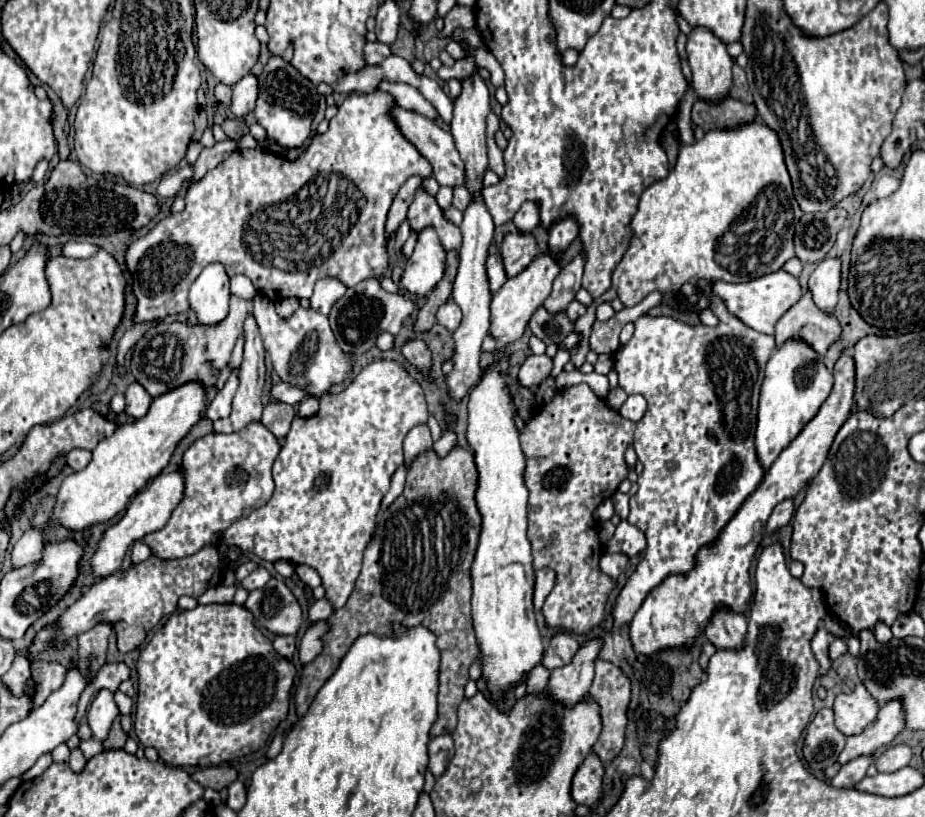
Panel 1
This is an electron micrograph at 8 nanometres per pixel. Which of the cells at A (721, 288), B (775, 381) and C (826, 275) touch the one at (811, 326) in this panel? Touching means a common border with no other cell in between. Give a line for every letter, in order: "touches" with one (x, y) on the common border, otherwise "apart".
A: touches (786, 311)
B: touches (802, 340)
C: touches (816, 303)

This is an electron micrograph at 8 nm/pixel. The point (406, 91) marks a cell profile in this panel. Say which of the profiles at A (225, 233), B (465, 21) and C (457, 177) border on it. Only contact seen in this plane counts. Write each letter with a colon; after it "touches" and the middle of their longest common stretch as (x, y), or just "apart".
A: touches (386, 92)
B: apart
C: touches (414, 110)

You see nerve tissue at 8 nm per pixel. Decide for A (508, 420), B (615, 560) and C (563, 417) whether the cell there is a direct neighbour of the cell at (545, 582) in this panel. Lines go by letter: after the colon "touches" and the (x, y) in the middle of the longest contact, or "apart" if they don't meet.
A: touches (533, 592)
B: apart
C: touches (554, 583)

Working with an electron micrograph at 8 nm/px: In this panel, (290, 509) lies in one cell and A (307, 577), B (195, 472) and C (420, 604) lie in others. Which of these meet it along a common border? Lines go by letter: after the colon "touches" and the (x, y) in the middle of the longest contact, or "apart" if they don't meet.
A: touches (312, 568)
B: touches (267, 500)
C: touches (361, 563)

